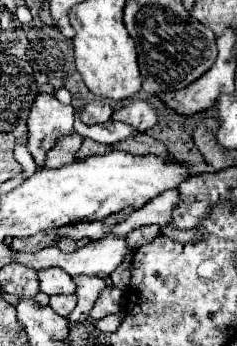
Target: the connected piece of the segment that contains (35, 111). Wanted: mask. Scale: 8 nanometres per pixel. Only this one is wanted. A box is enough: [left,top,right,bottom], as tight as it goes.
[27,94,75,164]

